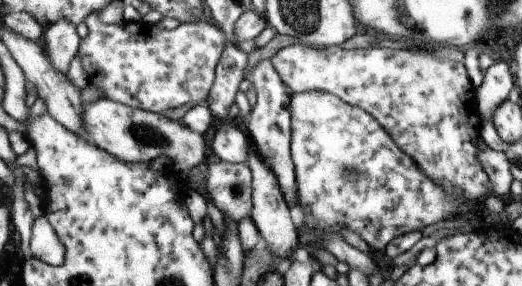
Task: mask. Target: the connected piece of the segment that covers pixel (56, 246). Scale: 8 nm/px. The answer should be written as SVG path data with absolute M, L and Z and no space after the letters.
M42 214L35 219L31 237L30 251L35 260L60 267L65 264L67 249L50 220Z

